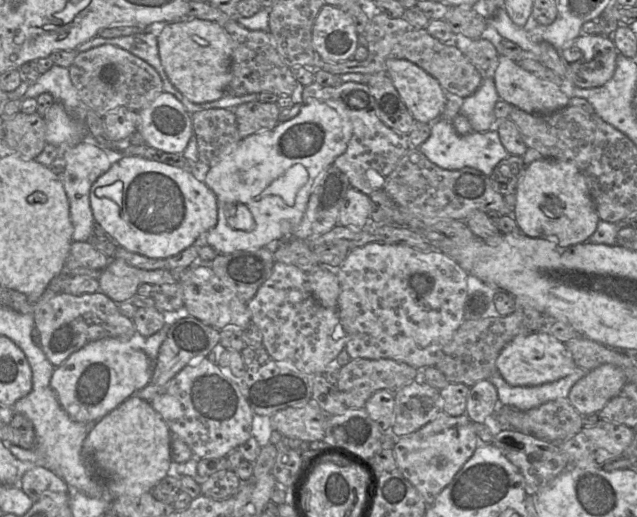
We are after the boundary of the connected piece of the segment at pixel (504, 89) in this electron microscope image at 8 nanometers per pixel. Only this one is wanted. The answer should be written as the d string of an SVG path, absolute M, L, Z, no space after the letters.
M499 54L495 68L486 72L491 72L500 99L528 113L551 113L569 105L570 97L559 86L523 69L505 55Z

